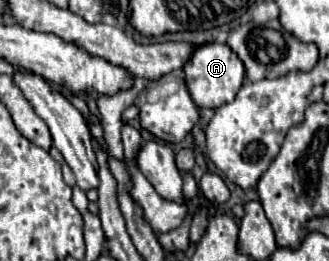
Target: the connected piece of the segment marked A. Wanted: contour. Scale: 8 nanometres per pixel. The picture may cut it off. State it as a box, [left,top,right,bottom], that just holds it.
[184,43,244,109]

